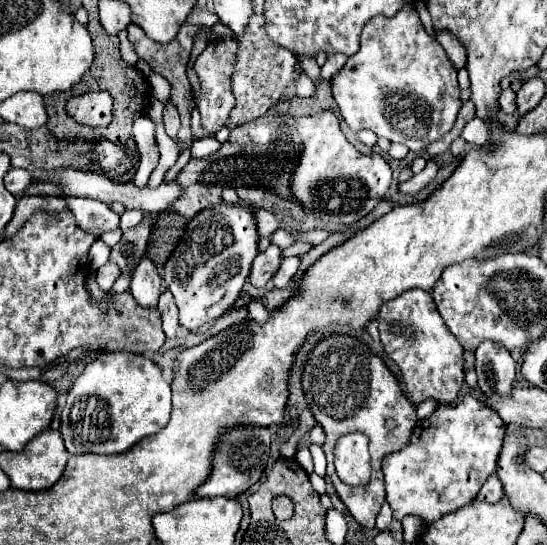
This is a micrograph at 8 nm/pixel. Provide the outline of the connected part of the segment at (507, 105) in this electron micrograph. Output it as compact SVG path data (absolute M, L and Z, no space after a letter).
M509 88L505 92L501 92L499 96L499 106L505 114L517 114L517 104L515 104L515 92Z

